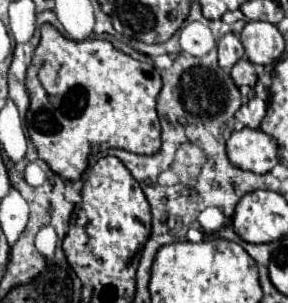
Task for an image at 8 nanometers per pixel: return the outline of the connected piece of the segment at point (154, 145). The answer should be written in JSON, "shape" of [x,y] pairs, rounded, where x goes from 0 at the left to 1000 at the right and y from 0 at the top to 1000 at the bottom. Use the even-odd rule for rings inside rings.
{"shape":[[[153,79],[146,86],[146,125],[139,125],[139,145],[118,172],[125,185],[125,205],[139,205],[132,218],[132,264],[139,277],[153,284],[160,297],[160,350],[118,350],[97,356],[97,376],[90,376],[90,396],[97,396],[97,449],[118,475],[118,488],[132,495],[132,515],[139,528],[153,528],[201,581],[215,581],[222,594],[271,594],[285,581],[285,568],[299,561],[306,548],[306,515],[333,495],[375,495],[375,488],[424,488],[424,495],[444,495],[444,502],[465,502],[465,508],[542,508],[556,495],[556,396],[549,396],[549,376],[542,376],[542,323],[556,310],[556,290],[563,290],[563,257],[556,244],[542,238],[542,224],[514,205],[479,205],[465,198],[458,185],[417,172],[410,158],[396,158],[375,132],[285,132],[285,139],[264,139],[264,132],[243,132],[243,125],[222,125],[181,79]]]}

